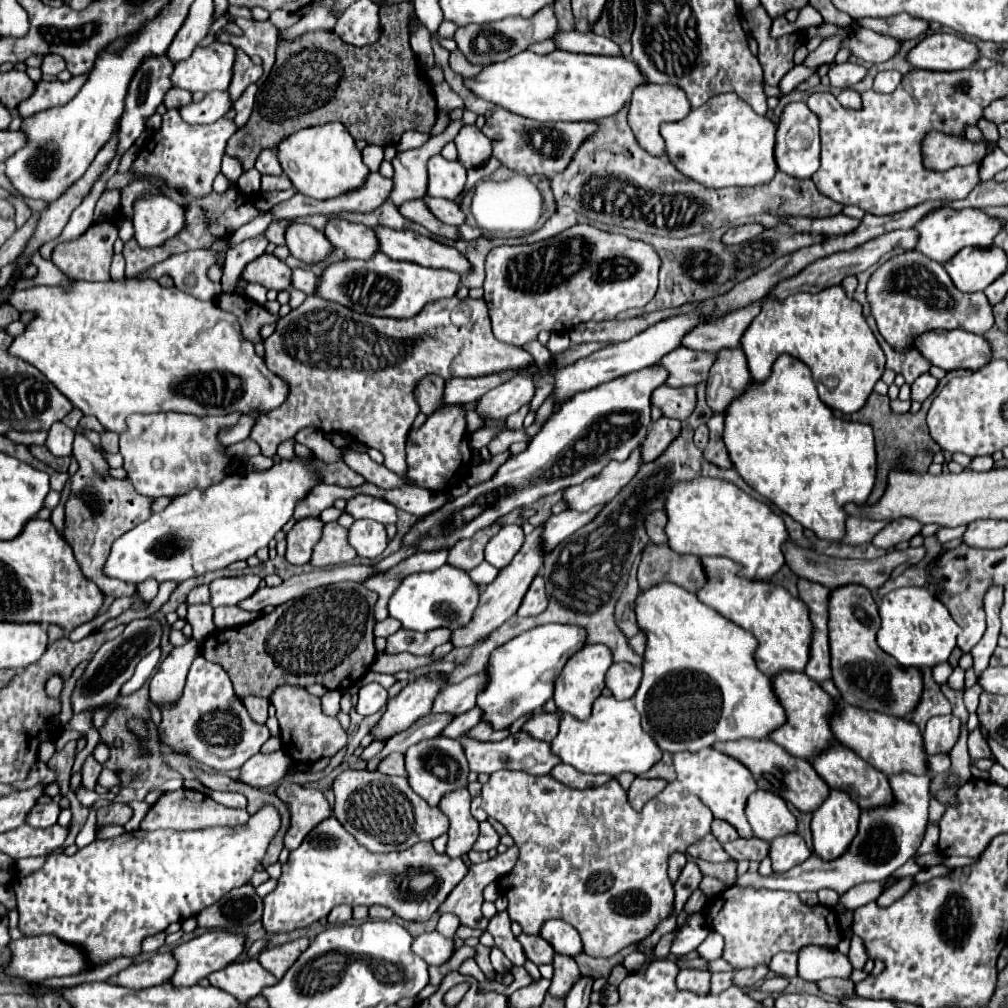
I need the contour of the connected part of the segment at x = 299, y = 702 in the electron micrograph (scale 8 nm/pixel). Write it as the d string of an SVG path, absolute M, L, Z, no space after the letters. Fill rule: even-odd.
M279 686L271 694L271 704L277 710L281 726L281 742L287 754L297 762L317 762L321 758L335 756L347 744L347 732L341 728L335 716L327 716L321 710L321 698L309 694L299 686Z

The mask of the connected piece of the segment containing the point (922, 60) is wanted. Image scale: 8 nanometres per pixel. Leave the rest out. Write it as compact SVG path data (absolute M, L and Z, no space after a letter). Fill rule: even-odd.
M935 32L921 40L907 58L915 68L963 70L979 60L979 48L961 36Z

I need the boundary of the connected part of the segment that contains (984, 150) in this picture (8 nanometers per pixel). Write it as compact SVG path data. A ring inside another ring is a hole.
M929 134L923 140L923 152L927 168L931 170L949 170L951 166L965 166L971 162L981 162L997 144L977 144L967 138L951 138L947 134Z

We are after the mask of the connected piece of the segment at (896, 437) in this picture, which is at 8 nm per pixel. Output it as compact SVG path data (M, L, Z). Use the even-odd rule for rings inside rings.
M877 392L871 394L871 398L867 400L867 406L855 414L841 414L843 420L853 420L853 422L863 422L863 424L869 424L873 428L873 434L875 434L875 446L877 446L877 480L875 480L875 488L883 494L885 488L887 488L887 476L889 472L899 466L903 470L911 470L911 472L917 472L917 474L925 474L927 468L931 466L933 462L933 456L935 452L941 452L941 446L935 444L935 440L931 438L929 430L927 430L927 424L925 424L925 416L927 416L927 410L931 406L931 400L933 400L935 394L931 394L923 404L921 404L921 410L911 414L897 414L891 410L889 406L889 398L887 396L881 396Z

